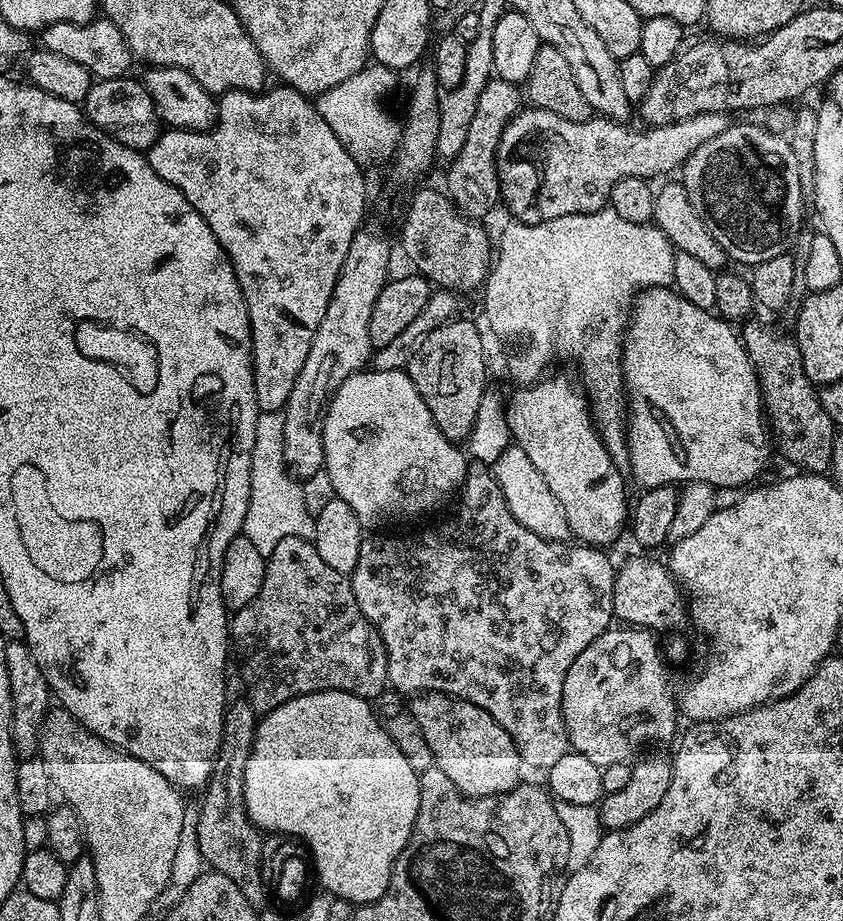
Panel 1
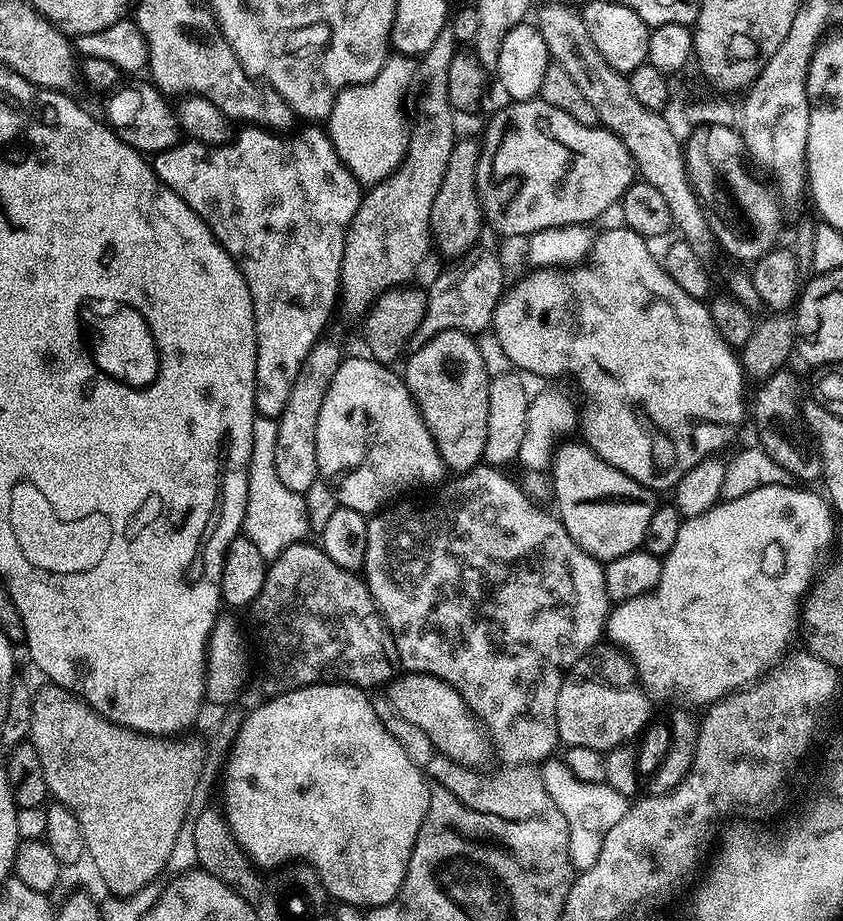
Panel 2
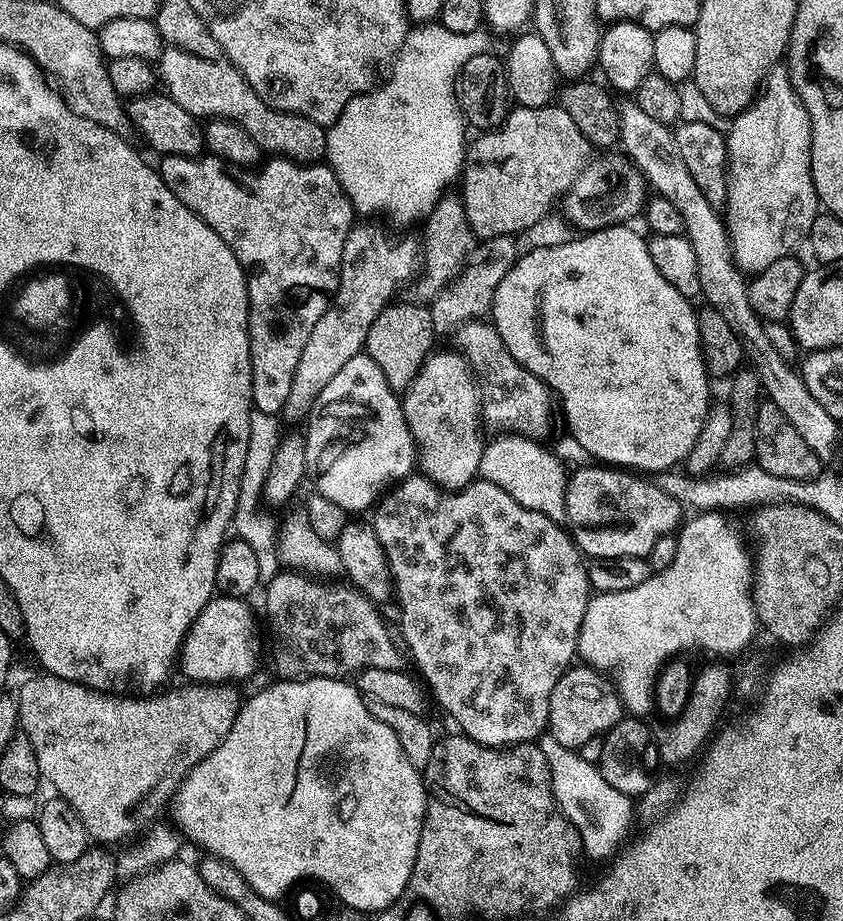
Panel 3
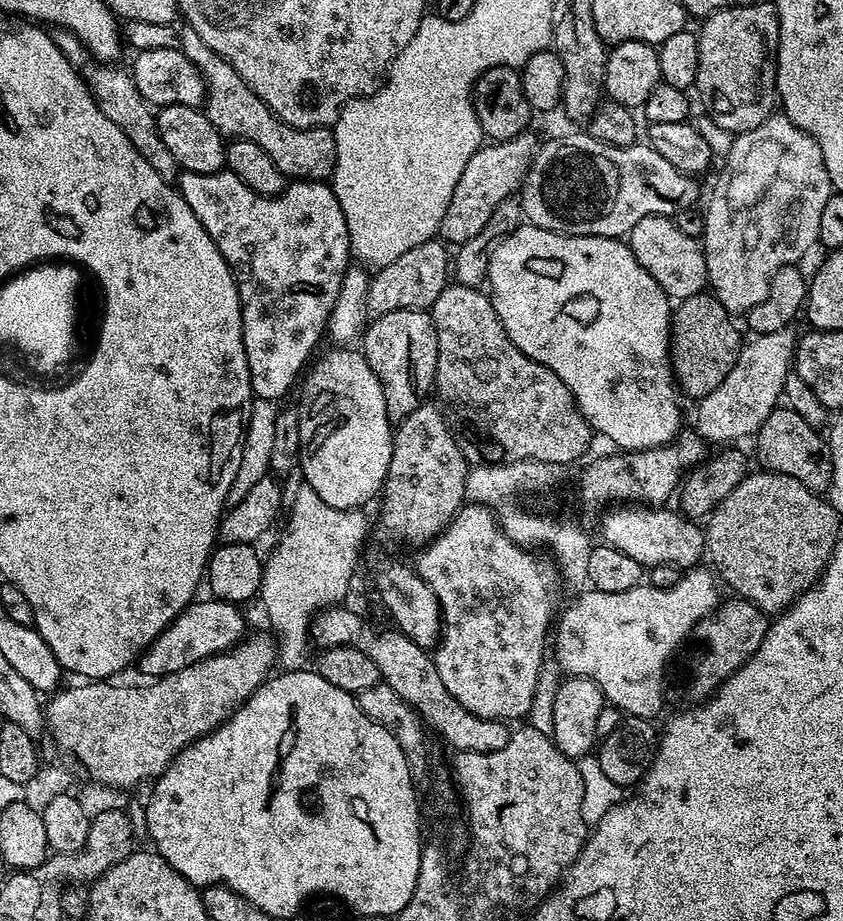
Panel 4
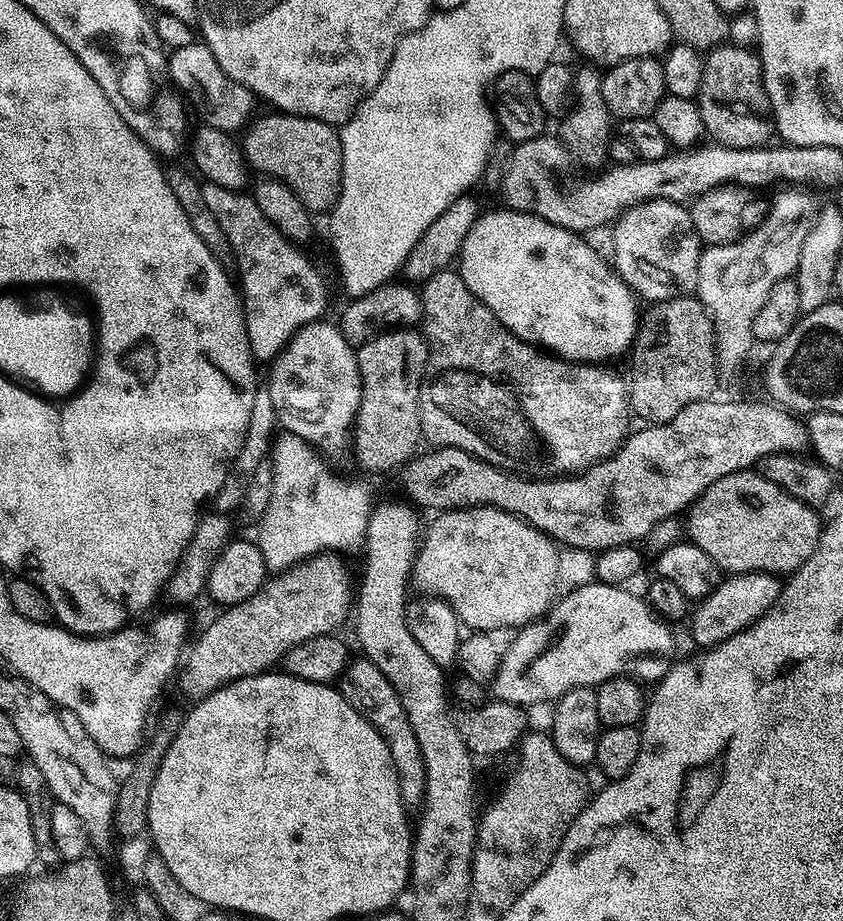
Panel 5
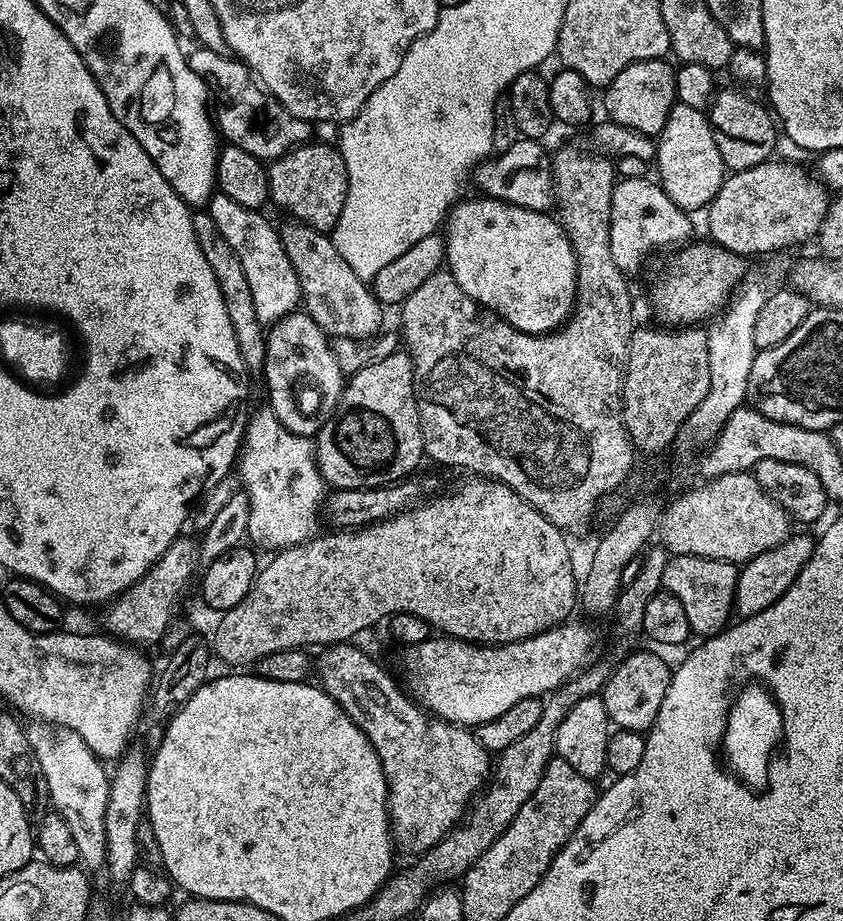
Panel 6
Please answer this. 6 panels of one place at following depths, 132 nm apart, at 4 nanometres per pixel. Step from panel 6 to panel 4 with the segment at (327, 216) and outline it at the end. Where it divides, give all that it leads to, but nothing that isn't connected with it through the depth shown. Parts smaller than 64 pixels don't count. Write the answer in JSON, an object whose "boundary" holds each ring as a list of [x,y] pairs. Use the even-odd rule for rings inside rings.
{"boundary":[[[187,26],[178,32],[178,47],[180,51],[194,62],[194,66],[202,74],[206,82],[202,110],[210,118],[210,122],[220,132],[220,135],[232,140],[249,140],[262,146],[274,166],[282,170],[286,178],[298,180],[327,181],[336,168],[336,134],[332,128],[295,128],[277,118],[276,114],[250,90],[250,86],[198,34]]]}

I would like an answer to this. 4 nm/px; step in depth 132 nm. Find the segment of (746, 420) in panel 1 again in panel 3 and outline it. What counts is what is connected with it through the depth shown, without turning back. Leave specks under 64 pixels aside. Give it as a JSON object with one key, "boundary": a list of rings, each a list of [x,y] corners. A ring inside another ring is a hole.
{"boundary":[[[613,224],[611,228],[600,228],[596,232],[577,236],[580,236],[577,240],[568,240],[565,244],[548,244],[545,248],[530,249],[525,256],[524,253],[517,255],[515,266],[506,274],[506,278],[502,278],[492,299],[491,323],[495,324],[506,350],[510,350],[513,358],[522,366],[526,366],[526,370],[534,373],[555,393],[559,407],[560,404],[564,407],[570,436],[577,439],[597,461],[608,466],[623,466],[628,470],[645,468],[648,471],[645,473],[648,474],[675,469],[691,454],[691,448],[695,446],[703,428],[710,402],[710,376],[706,371],[700,347],[700,331],[696,325],[697,309],[692,309],[693,301],[689,297],[683,296],[678,289],[670,286],[670,282],[666,282],[666,278],[662,278],[662,274],[658,274],[658,266],[654,266],[654,258],[650,258],[648,240],[640,237],[632,226]]]}

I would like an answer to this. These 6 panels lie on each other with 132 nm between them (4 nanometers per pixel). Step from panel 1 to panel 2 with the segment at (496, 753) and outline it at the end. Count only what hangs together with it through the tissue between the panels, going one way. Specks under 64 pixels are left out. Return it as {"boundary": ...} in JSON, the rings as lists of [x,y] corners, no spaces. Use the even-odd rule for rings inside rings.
{"boundary":[[[405,671],[404,676],[389,679],[386,685],[386,699],[406,722],[414,722],[430,738],[430,742],[436,747],[441,756],[449,756],[452,760],[469,766],[479,765],[479,760],[484,756],[484,744],[486,748],[486,736],[482,731],[472,711],[466,706],[466,702],[442,678],[431,676],[425,672]]]}

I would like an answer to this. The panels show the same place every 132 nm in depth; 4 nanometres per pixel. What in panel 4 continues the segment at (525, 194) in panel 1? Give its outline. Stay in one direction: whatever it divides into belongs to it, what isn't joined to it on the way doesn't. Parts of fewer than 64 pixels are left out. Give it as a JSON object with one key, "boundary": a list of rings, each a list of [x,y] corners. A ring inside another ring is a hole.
{"boundary":[[[527,131],[509,140],[488,142],[474,153],[470,162],[466,162],[466,170],[462,170],[462,178],[458,178],[458,186],[454,186],[454,198],[450,198],[446,214],[442,214],[439,239],[452,246],[466,243],[482,230],[482,226],[486,226],[486,222],[490,222],[490,214],[494,214],[504,198],[519,193],[538,147],[538,140],[532,135]]]}

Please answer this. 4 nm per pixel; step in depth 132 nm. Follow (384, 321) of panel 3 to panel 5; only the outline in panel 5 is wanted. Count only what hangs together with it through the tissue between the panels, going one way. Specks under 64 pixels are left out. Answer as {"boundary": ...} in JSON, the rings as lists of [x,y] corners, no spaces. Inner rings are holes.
{"boundary":[[[396,326],[379,332],[356,348],[356,361],[362,378],[364,394],[354,425],[356,458],[364,468],[372,472],[388,472],[391,468],[407,465],[417,455],[416,447],[422,444],[420,430],[420,387],[424,371],[428,368],[428,341],[423,331],[412,326]]]}

